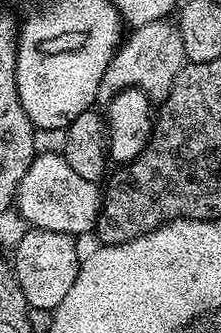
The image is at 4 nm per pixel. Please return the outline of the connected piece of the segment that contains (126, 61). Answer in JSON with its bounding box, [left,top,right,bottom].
[99,20,186,96]

